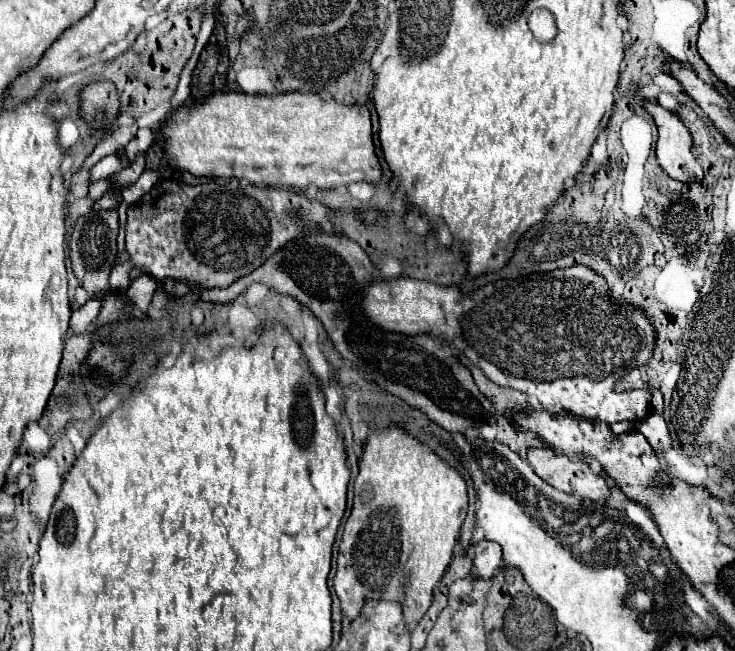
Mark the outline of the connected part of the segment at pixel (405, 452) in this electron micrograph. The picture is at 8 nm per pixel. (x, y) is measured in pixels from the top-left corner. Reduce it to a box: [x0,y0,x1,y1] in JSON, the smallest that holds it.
[335,425,467,627]

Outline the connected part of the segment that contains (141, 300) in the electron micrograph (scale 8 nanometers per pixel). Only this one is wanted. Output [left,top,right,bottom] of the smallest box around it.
[127,277,155,313]

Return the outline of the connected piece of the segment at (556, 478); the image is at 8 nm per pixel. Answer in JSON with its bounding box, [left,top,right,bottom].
[527,447,611,501]

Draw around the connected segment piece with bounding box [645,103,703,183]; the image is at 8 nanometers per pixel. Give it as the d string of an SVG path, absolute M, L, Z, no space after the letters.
M645 103L645 109L655 119L659 129L657 161L667 171L667 175L683 183L703 179L703 169L691 153L691 133L681 123L681 119L657 103Z

